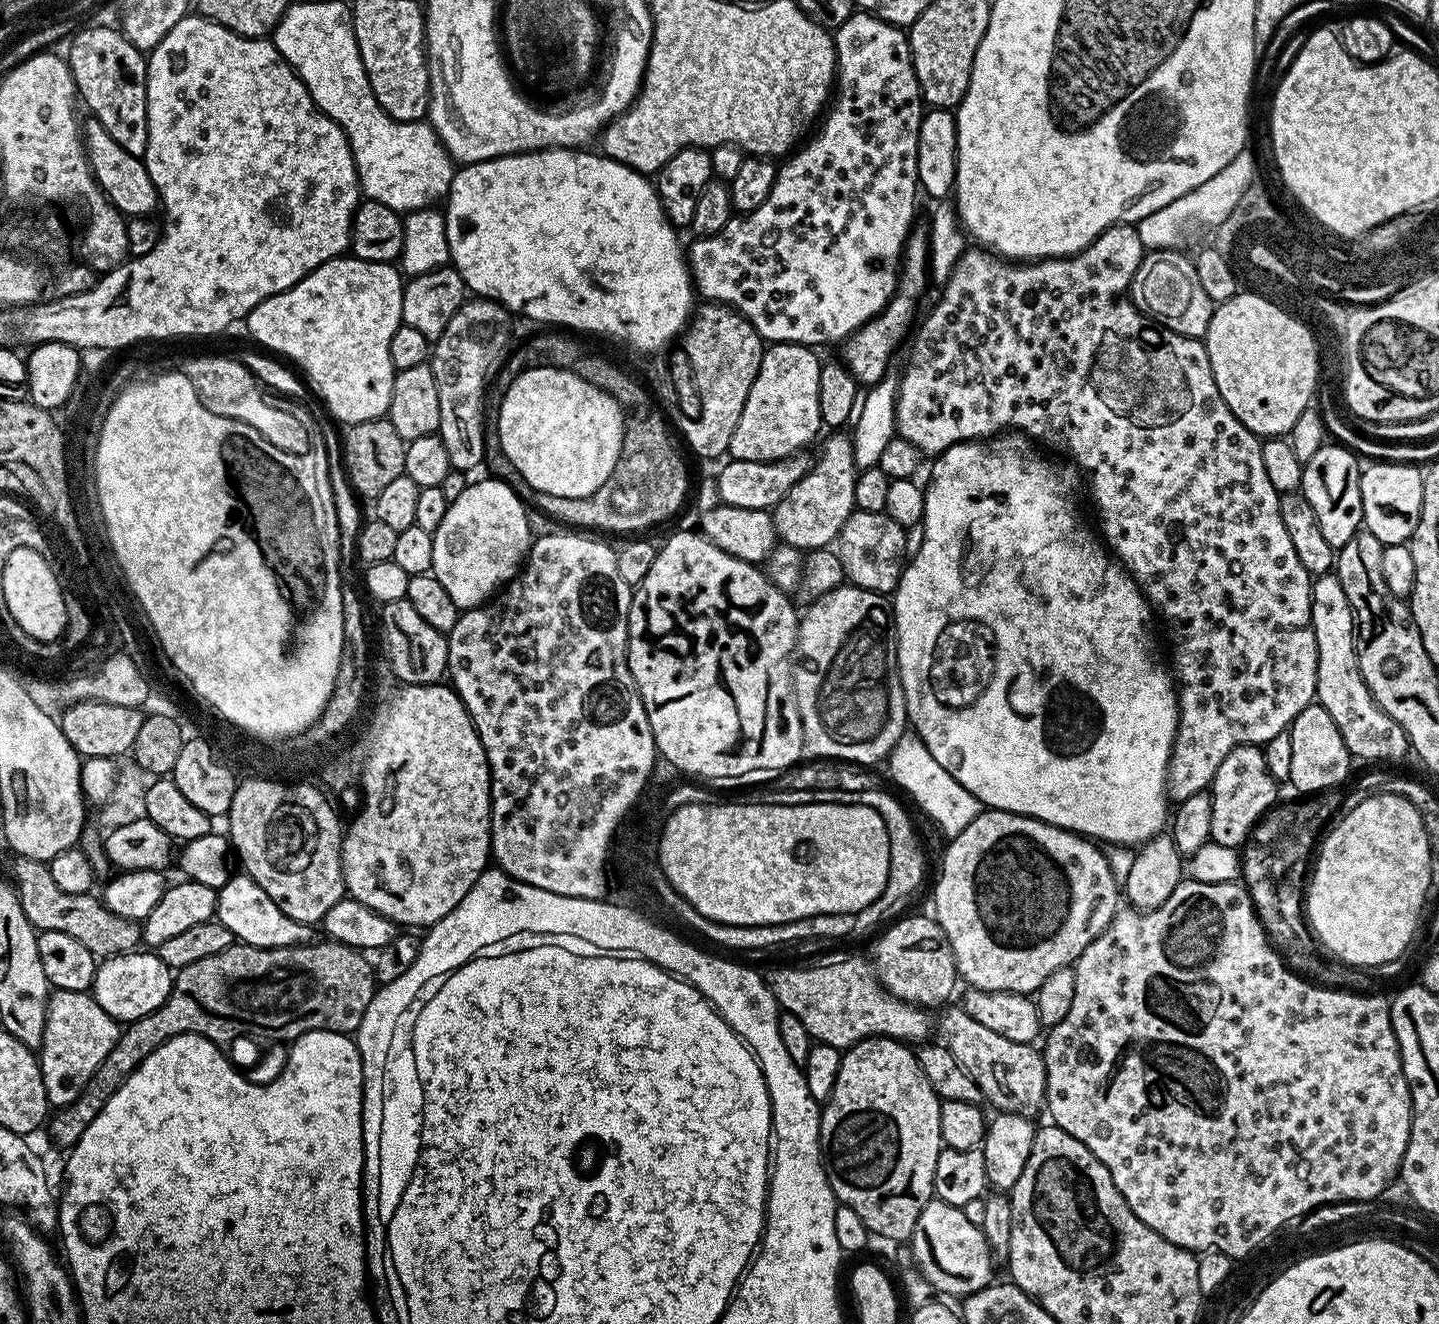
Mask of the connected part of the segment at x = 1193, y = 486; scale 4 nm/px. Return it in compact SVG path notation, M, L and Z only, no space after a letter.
M1115 224L1113 228L1108 228L1101 236L1094 238L1094 242L1090 242L1090 246L1086 246L1081 252L1074 253L1073 256L1058 256L1050 260L1037 260L1035 262L1009 262L987 250L965 250L958 262L954 266L954 270L950 274L950 278L939 289L940 301L932 308L932 313L925 318L920 326L918 338L912 344L912 349L908 352L908 365L904 368L904 373L900 372L898 379L896 394L896 432L902 438L906 438L906 442L914 442L914 446L918 446L921 454L927 454L929 457L935 458L940 453L945 452L947 448L955 444L966 444L969 442L983 442L991 437L1007 433L1011 430L1016 434L1023 434L1033 441L1045 440L1052 448L1057 448L1060 452L1065 452L1069 456L1067 459L1075 464L1081 473L1086 477L1086 484L1092 487L1092 500L1096 503L1096 512L1100 515L1100 528L1104 531L1102 540L1110 549L1113 556L1124 565L1125 568L1131 572L1136 583L1139 584L1141 592L1144 597L1148 599L1148 603L1152 605L1157 613L1164 615L1164 620L1168 623L1168 632L1172 635L1172 644L1176 649L1172 652L1172 660L1176 663L1176 672L1174 668L1174 676L1178 681L1178 703L1180 705L1180 721L1176 727L1176 737L1172 743L1172 757L1168 760L1168 790L1167 793L1173 801L1179 802L1190 798L1194 794L1205 791L1211 785L1214 774L1218 770L1218 766L1222 766L1222 761L1225 760L1226 754L1230 754L1230 750L1234 750L1243 744L1255 744L1263 746L1267 744L1270 738L1274 738L1274 734L1285 731L1291 725L1295 716L1302 714L1302 710L1306 710L1308 704L1316 700L1316 671L1318 670L1318 646L1314 638L1314 630L1312 629L1312 582L1313 577L1306 570L1306 566L1302 566L1302 562L1298 562L1298 554L1294 550L1294 542L1290 542L1290 534L1286 534L1286 526L1282 526L1282 514L1280 513L1280 497L1281 493L1274 490L1274 486L1270 486L1270 478L1266 478L1266 466L1262 466L1262 454L1260 453L1261 441L1255 436L1252 431L1246 427L1236 415L1230 410L1230 406L1226 406L1226 402L1222 398L1222 394L1218 390L1218 386L1214 382L1214 374L1210 366L1210 358L1208 357L1208 349L1203 339L1191 340L1189 336L1179 336L1174 334L1168 328L1163 328L1162 325L1156 323L1155 320L1149 318L1133 301L1130 299L1129 292L1132 286L1132 276L1138 270L1138 266L1144 263L1146 250L1142 246L1142 238L1138 238L1135 227L1131 224Z

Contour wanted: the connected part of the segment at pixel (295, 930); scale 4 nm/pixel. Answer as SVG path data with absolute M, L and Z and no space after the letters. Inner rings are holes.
M247 874L233 875L218 890L216 898L215 919L220 921L226 930L230 930L233 937L241 944L258 946L259 948L285 948L286 946L298 946L299 944L313 943L313 925L303 924L278 910L274 898L258 886Z

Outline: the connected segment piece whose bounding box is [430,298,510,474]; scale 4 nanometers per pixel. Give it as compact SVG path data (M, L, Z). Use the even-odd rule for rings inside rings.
M483 298L465 299L464 305L450 318L450 326L434 341L430 352L430 363L434 382L438 382L438 402L442 410L440 419L439 438L446 446L446 454L450 454L453 469L465 474L471 473L471 468L476 468L484 460L484 428L480 425L480 396L484 388L484 379L492 368L492 363L500 356L500 351L508 344L508 319L510 313L503 304L495 300Z

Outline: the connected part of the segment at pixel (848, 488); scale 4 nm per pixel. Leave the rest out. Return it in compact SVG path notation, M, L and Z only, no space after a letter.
M844 434L829 435L832 437L825 442L820 460L818 456L808 473L788 491L786 498L771 509L776 535L783 543L805 550L829 547L851 518L856 508L854 486L857 473L853 437L840 435Z

